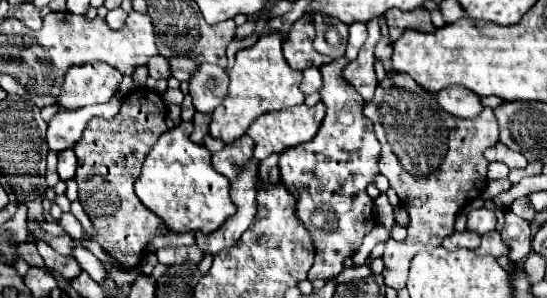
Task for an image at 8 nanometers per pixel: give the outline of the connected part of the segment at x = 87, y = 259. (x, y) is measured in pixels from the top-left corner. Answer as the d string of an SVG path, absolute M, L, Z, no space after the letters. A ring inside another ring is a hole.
M79 244L75 246L75 258L77 258L79 266L81 266L83 270L87 270L87 272L91 274L91 278L95 278L95 282L101 282L101 280L107 276L107 270L105 270L105 266L101 264L101 260L99 260L97 256L93 256L89 250L81 248Z

